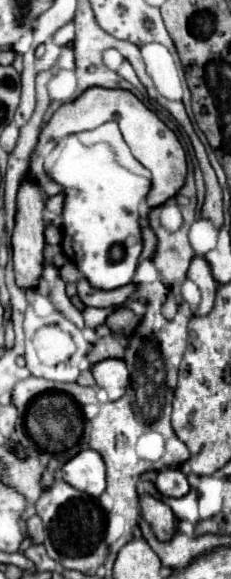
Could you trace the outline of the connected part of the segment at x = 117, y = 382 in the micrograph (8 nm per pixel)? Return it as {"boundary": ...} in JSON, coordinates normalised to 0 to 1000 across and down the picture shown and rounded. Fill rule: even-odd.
{"boundary":[[[450,620],[398,630],[407,658],[433,672],[450,672],[476,693],[511,693],[554,668],[554,637],[528,620]]]}

